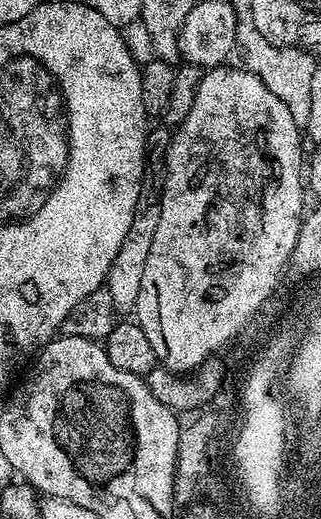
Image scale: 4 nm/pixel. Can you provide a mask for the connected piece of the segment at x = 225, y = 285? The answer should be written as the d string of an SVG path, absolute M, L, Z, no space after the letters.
M242 67L208 68L204 72L201 83L197 87L197 99L193 99L193 107L189 115L174 130L171 142L167 145L167 162L161 165L161 192L159 194L161 215L157 219L157 231L154 232L153 243L149 246L149 259L142 272L141 291L138 292L133 317L145 331L145 339L149 339L149 347L153 347L156 358L162 368L170 373L190 374L219 355L219 352L254 319L259 308L270 299L283 277L283 272L291 265L291 256L297 243L299 228L303 226L305 208L303 209L303 193L305 197L305 149L299 138L301 129L293 123L289 108L281 99L277 99L257 74Z

